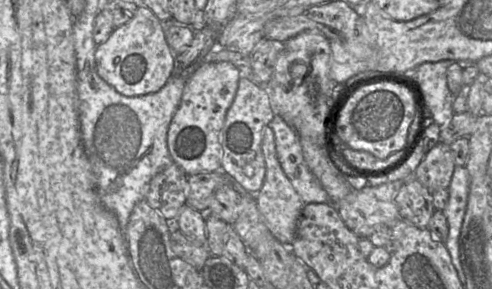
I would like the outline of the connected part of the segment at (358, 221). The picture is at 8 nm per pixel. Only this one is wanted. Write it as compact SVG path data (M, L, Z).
M404 180L353 189L334 203L346 226L359 238L369 236L381 225L394 227L401 219L396 196Z

